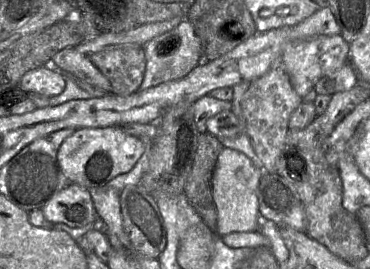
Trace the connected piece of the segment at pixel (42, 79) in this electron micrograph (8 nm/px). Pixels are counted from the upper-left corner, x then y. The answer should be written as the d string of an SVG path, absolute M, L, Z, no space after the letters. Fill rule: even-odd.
M51 61L45 66L30 70L25 73L21 78L20 84L18 85L20 86L20 88L23 89L25 93L24 99L26 99L27 93L29 92L36 92L43 94L47 97L54 97L64 91L66 86L66 80L64 77L64 73L60 69L57 69L57 67Z

